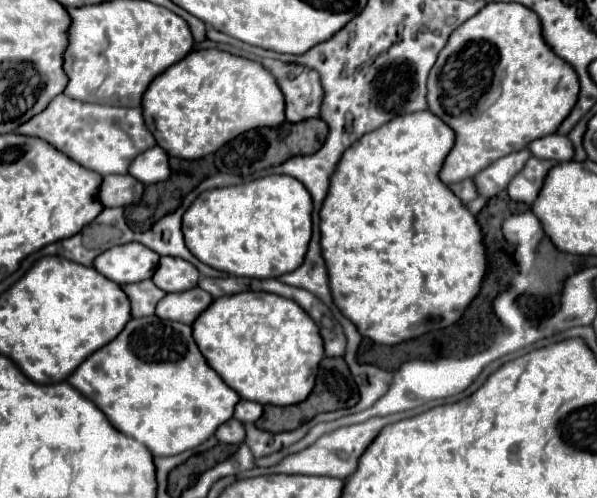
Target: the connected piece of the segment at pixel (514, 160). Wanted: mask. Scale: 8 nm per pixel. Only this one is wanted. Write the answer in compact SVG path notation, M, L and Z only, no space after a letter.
M527 149L515 151L511 155L505 155L503 159L497 159L483 171L479 171L479 175L473 177L477 193L481 197L493 197L493 195L501 193L507 187L507 183L511 181L511 177L523 169L523 165L529 157L531 157L531 153Z

